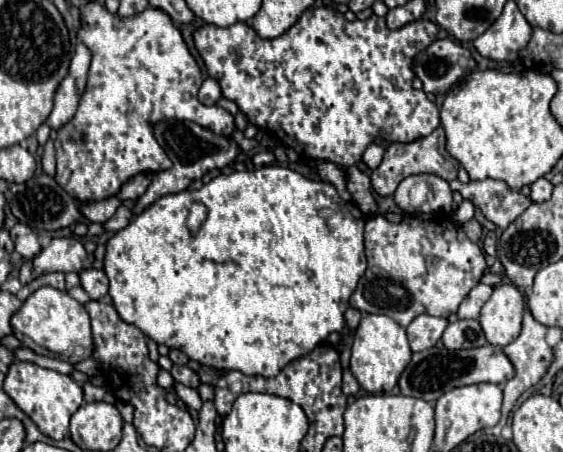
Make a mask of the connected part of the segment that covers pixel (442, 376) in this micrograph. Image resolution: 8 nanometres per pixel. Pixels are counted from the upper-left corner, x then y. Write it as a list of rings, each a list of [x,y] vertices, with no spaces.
[[[435,345],[429,351],[415,353],[407,369],[399,377],[399,389],[407,397],[419,397],[427,403],[435,403],[443,391],[451,391],[455,387],[473,385],[473,383],[507,383],[513,379],[515,367],[509,361],[509,357],[503,353],[501,347],[485,345],[475,349],[461,349],[461,351],[449,351],[443,345]]]

